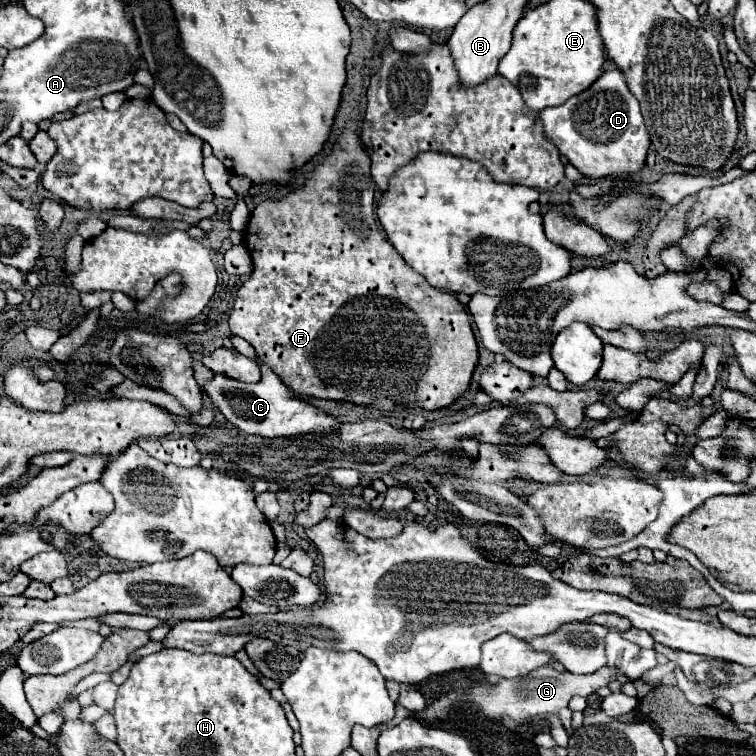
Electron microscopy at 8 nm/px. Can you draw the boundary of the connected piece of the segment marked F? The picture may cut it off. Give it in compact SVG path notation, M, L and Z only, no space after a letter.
M348 120L346 130L340 134L338 142L332 148L332 154L314 168L312 178L302 186L292 190L284 200L266 200L258 204L250 216L250 222L244 236L244 246L248 248L252 256L254 270L250 278L240 286L238 298L234 300L234 308L230 314L230 332L248 340L252 348L256 350L256 360L266 364L272 372L278 374L278 378L300 396L310 398L322 398L322 400L338 400L338 402L352 402L360 406L370 406L376 410L392 412L392 406L400 408L400 404L406 404L410 408L404 410L426 410L434 412L438 408L448 408L454 400L464 396L470 388L472 372L478 364L478 346L474 340L474 332L470 326L470 318L464 310L464 306L456 300L456 294L442 292L438 288L432 288L422 276L418 276L394 250L394 246L386 240L384 232L378 228L376 222L376 184L370 176L370 158L360 146L360 138L354 132L356 120Z

